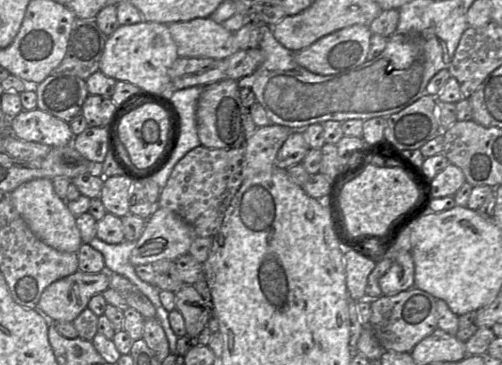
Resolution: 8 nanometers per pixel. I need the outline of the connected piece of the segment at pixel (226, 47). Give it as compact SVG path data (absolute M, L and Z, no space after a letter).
M209 17L168 24L179 57L224 59L239 50L233 33Z

